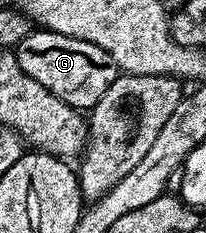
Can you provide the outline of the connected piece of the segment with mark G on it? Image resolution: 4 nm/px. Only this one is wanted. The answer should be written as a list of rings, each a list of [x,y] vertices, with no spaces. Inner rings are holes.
[[[34,29],[16,48],[18,64],[32,81],[40,81],[48,93],[60,97],[70,107],[89,109],[104,97],[104,89],[112,85],[119,75],[117,65],[100,49],[100,45],[92,45],[88,41],[80,41],[76,37],[64,37],[55,31]]]

